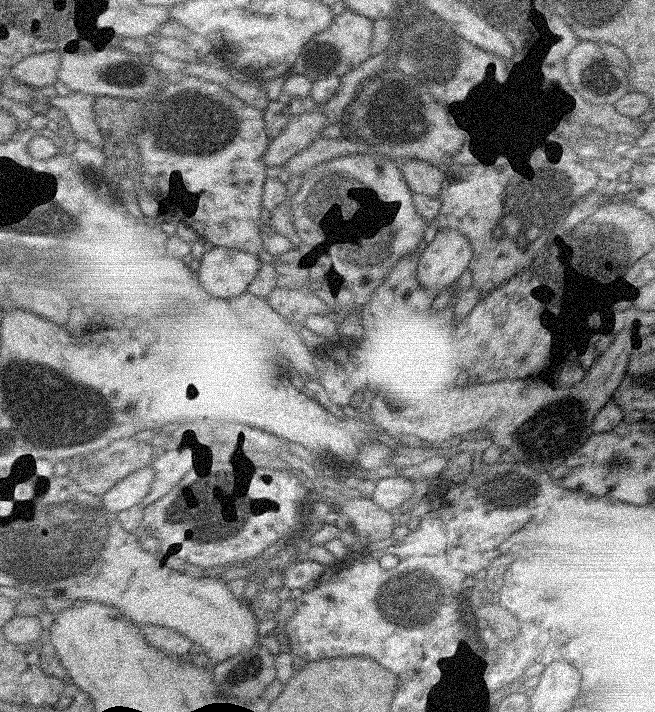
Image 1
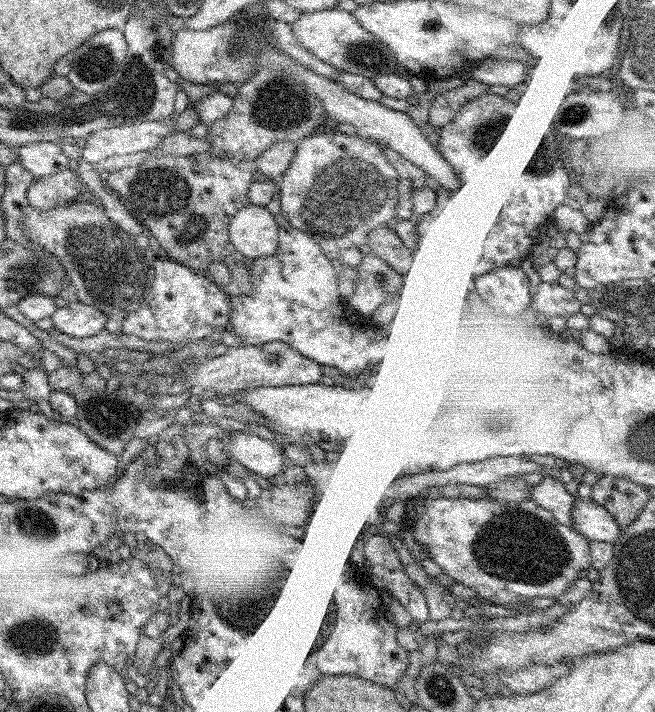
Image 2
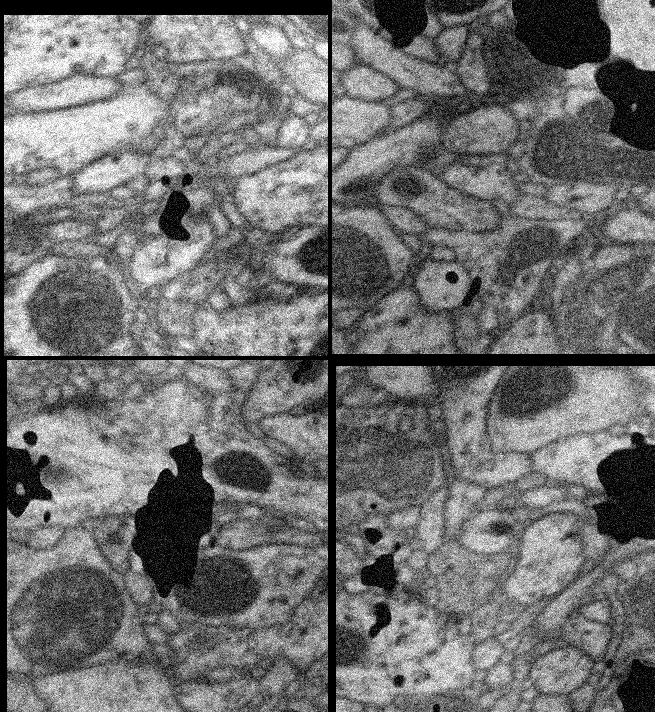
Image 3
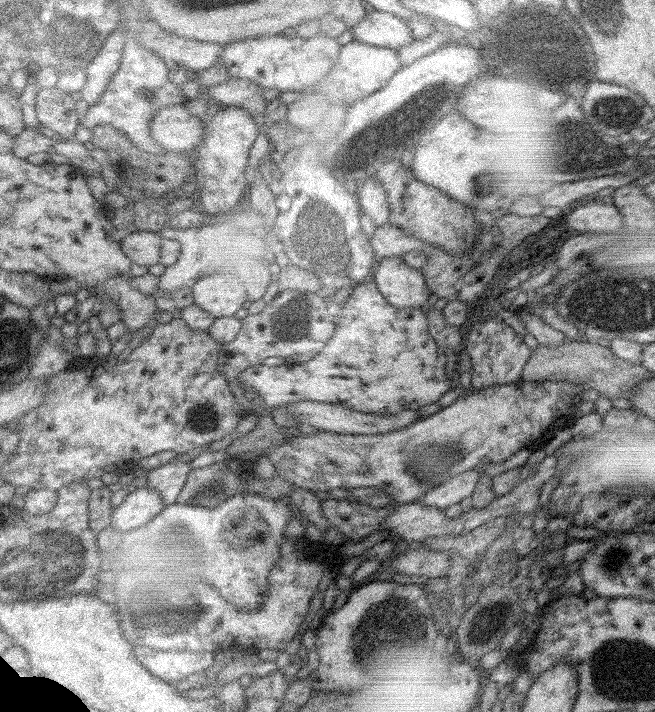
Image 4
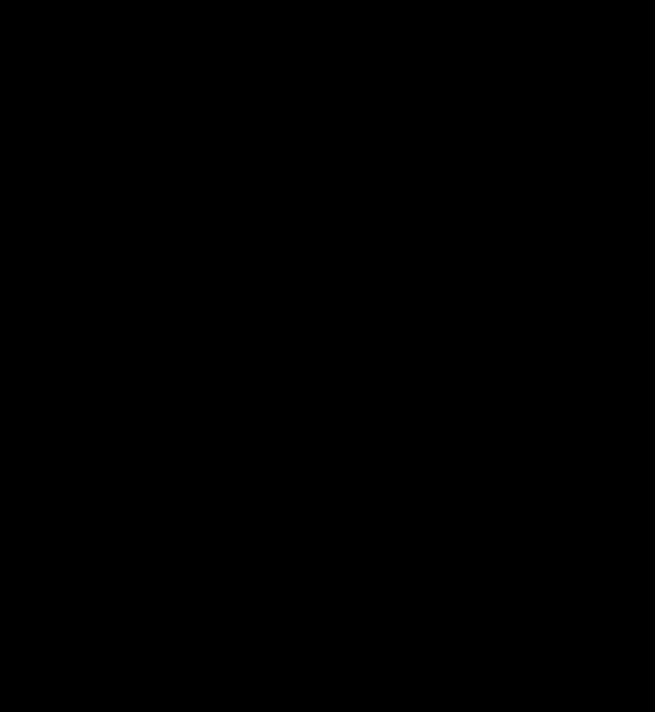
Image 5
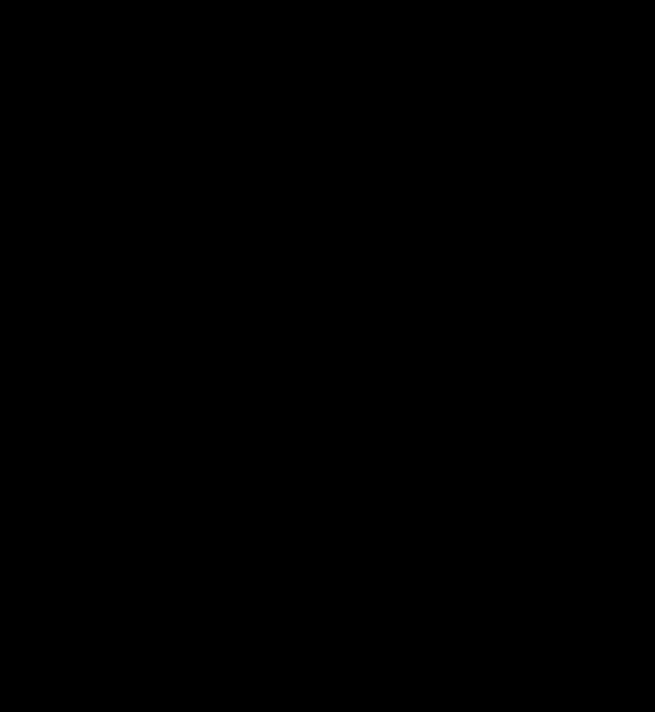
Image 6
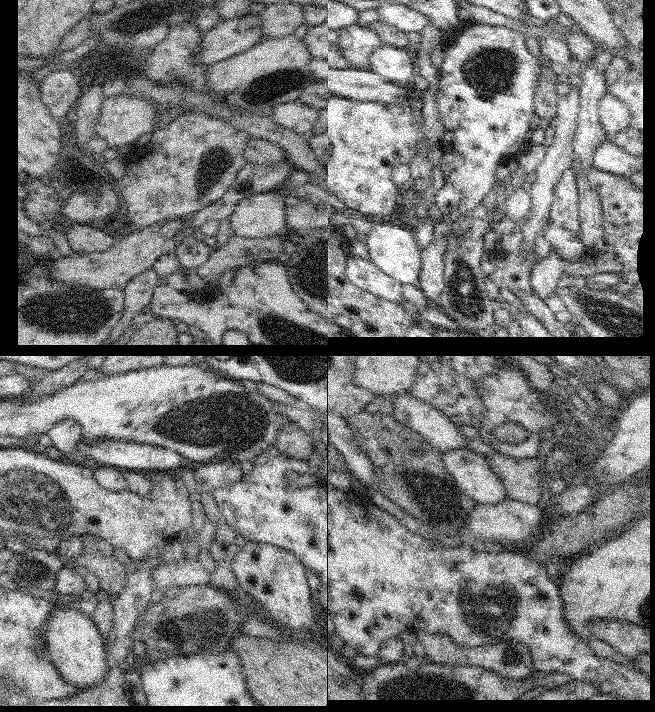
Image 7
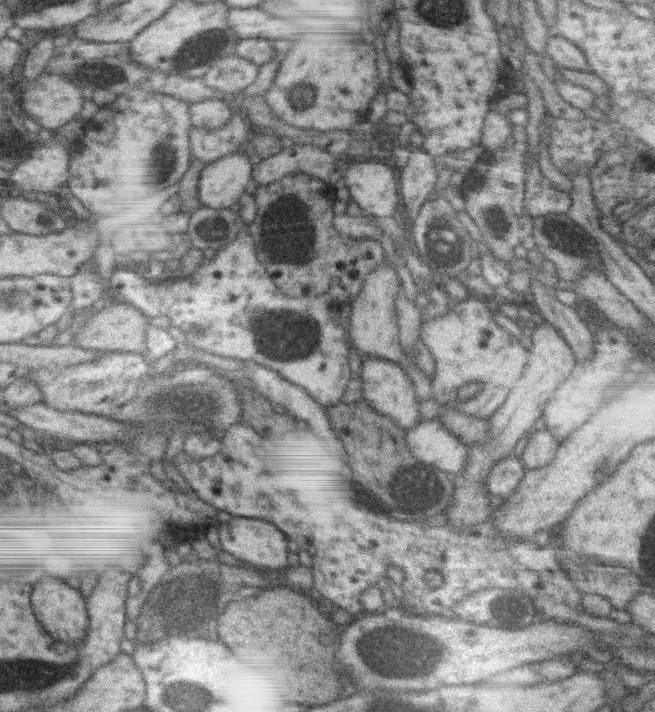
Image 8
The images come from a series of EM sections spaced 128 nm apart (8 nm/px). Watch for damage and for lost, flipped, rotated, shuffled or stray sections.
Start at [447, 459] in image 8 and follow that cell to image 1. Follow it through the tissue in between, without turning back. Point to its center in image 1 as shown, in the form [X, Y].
[129, 493]

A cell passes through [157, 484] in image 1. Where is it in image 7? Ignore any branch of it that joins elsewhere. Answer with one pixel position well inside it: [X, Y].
[439, 432]

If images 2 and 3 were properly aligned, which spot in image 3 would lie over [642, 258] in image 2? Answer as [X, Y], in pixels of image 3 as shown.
[410, 671]

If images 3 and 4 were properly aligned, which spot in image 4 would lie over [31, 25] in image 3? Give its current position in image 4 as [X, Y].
[342, 353]

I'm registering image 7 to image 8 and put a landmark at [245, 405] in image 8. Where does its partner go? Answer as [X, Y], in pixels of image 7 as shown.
[267, 423]

